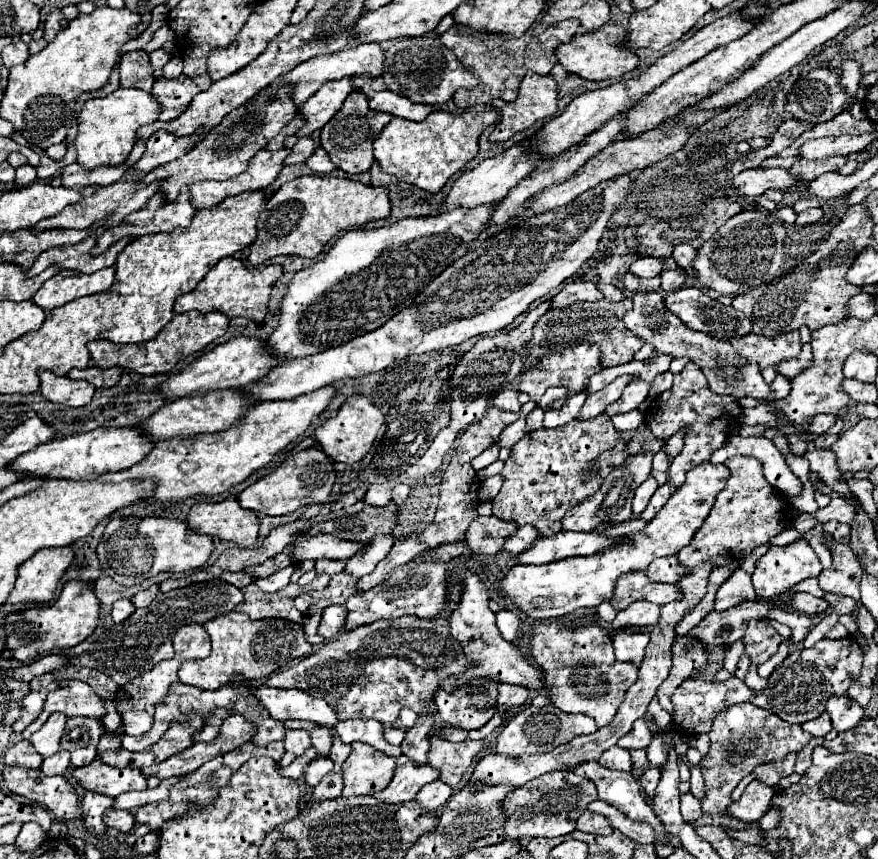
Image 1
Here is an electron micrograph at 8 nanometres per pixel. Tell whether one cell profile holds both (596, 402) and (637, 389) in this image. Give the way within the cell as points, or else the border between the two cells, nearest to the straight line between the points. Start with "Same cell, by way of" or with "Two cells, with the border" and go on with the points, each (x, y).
Two cells, with the border (605, 412), (605, 409), (609, 405), (611, 405), (611, 403), (617, 401), (617, 399), (621, 396), (623, 389), (625, 389), (625, 387), (635, 377)

